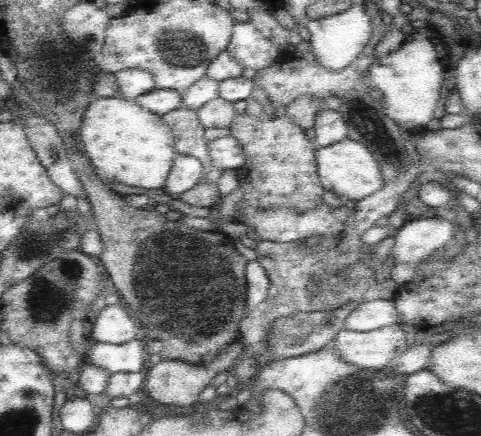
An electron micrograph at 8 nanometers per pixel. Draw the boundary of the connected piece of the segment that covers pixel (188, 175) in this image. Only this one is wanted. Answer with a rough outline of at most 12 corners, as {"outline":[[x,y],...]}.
{"outline":[[176,153],[161,190],[168,196],[198,184],[206,167]]}

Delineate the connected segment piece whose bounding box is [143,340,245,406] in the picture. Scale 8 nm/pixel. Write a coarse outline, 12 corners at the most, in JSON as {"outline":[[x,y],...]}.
{"outline":[[238,340],[210,364],[162,360],[143,382],[162,404],[192,406],[206,386],[243,357]]}

